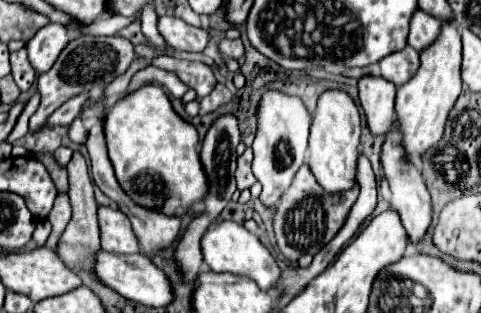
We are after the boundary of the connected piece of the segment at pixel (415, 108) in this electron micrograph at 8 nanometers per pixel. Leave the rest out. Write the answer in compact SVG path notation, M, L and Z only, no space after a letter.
M442 23L442 33L420 53L420 69L416 75L398 89L396 95L396 117L398 117L398 131L402 135L404 155L410 161L418 161L432 145L436 145L448 121L450 111L454 109L458 95L462 91L460 79L460 59L462 59L462 43L456 31L456 23Z

